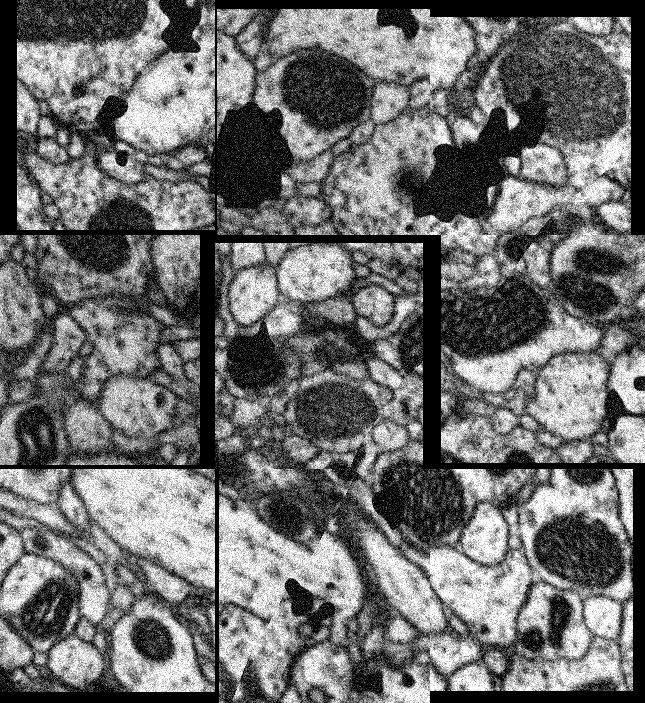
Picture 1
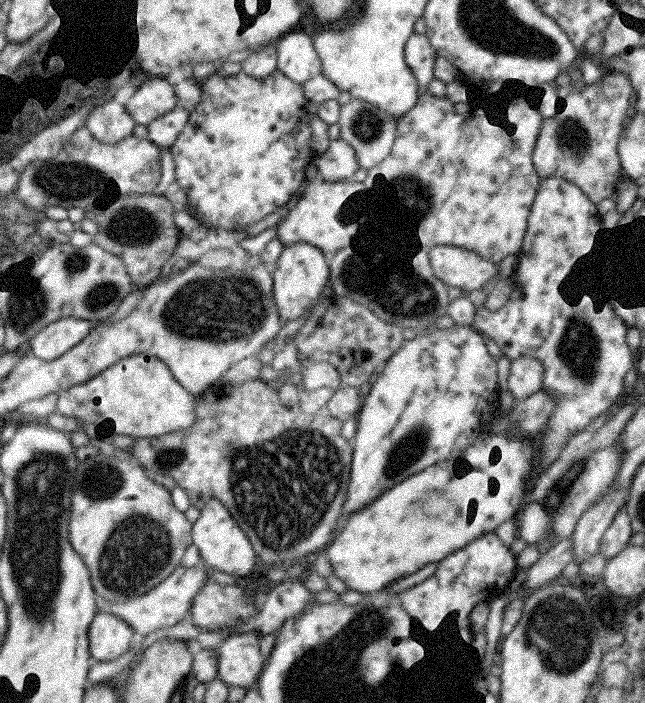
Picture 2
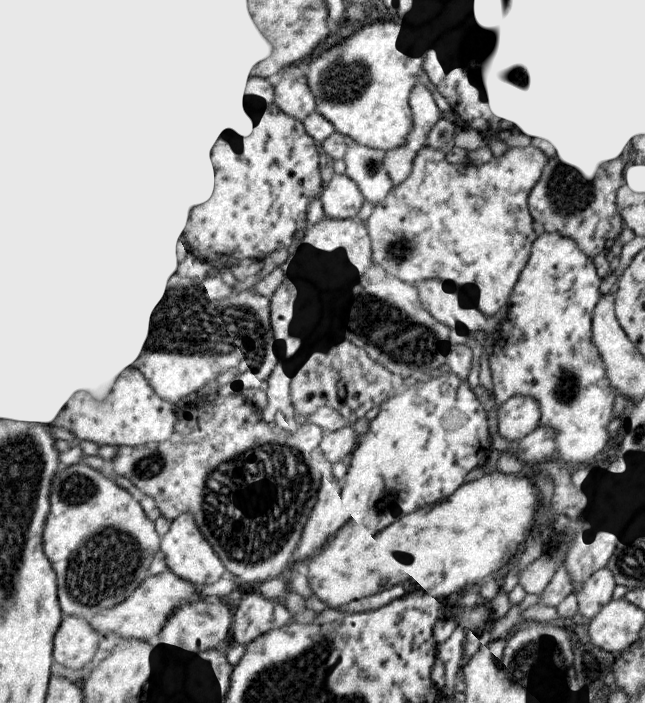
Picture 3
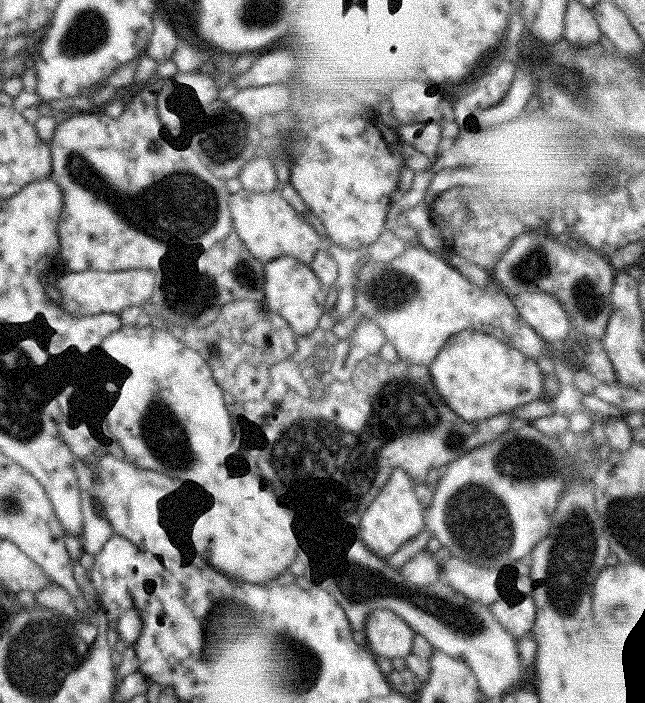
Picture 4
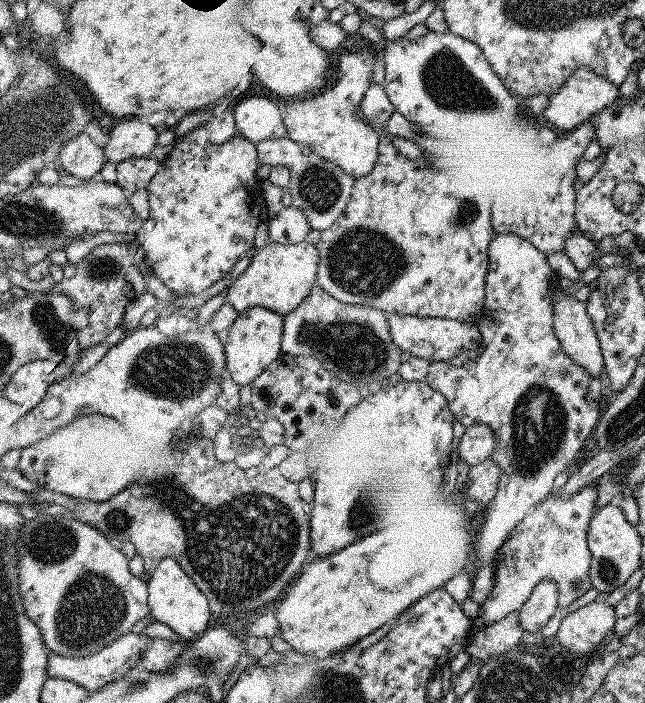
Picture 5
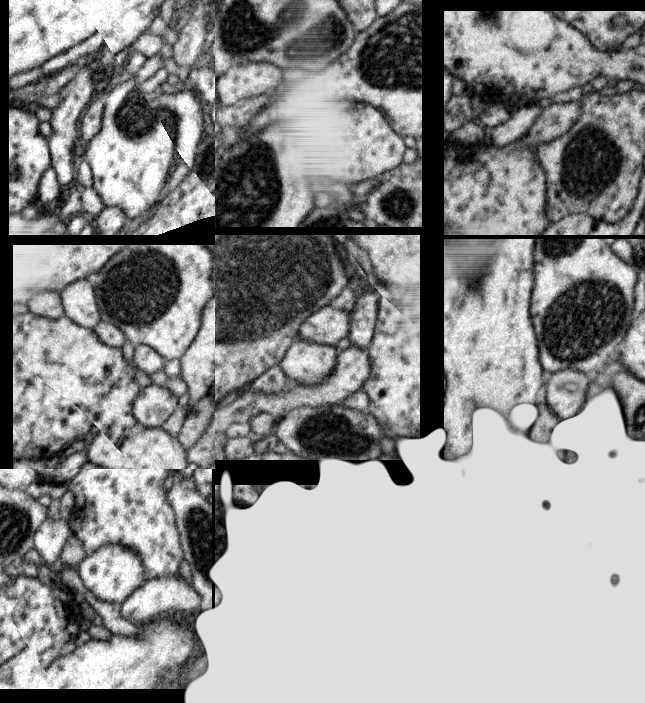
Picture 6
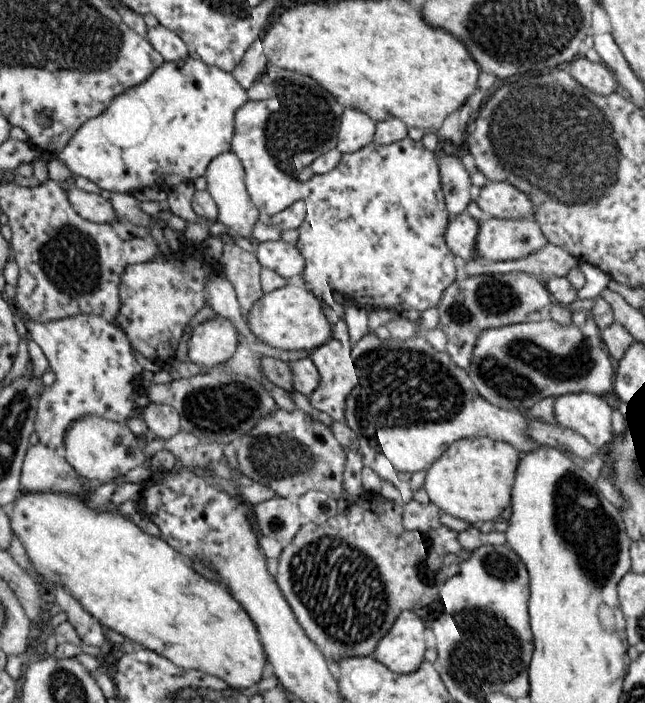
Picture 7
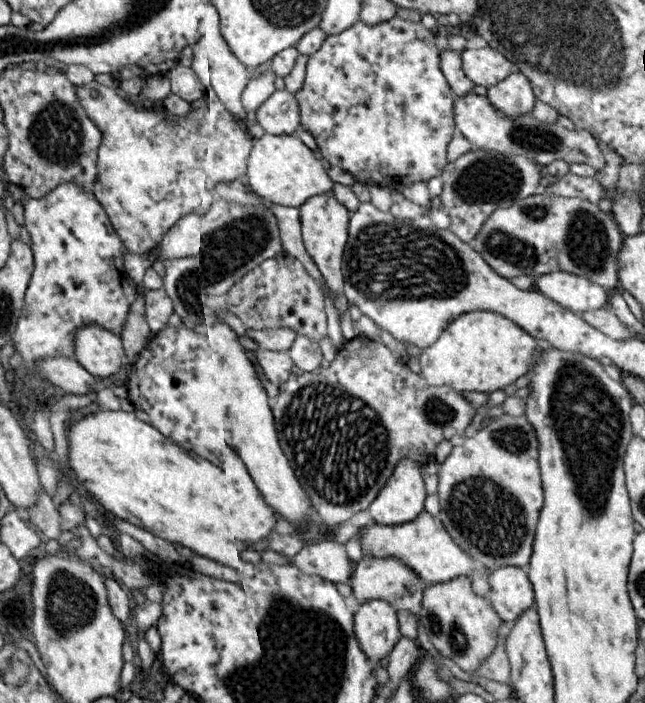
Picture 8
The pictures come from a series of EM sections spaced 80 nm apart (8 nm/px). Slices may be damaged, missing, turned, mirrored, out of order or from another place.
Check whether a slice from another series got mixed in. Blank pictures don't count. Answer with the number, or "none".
none

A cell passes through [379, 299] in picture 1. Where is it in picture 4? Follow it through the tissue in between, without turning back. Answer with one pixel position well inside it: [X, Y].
[290, 289]

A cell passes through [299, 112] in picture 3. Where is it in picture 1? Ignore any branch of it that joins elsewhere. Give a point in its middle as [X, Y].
[387, 101]

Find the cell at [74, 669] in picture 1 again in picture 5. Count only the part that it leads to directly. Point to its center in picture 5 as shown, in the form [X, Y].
[582, 632]

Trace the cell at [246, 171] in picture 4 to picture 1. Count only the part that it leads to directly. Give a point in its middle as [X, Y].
[297, 210]

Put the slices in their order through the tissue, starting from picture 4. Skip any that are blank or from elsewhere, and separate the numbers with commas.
4, 5, 2, 3, 8, 6, 7, 1

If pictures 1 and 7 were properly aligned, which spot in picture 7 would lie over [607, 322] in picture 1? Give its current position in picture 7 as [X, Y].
[520, 413]

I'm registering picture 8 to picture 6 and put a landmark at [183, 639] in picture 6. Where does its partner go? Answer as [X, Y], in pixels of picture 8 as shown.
[26, 408]

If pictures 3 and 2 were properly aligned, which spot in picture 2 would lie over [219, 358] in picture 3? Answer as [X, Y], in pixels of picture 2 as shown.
[244, 345]

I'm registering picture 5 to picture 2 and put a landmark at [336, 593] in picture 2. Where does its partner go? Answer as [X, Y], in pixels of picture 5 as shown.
[292, 655]

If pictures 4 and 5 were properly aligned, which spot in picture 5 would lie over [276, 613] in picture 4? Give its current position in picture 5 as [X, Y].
[294, 691]

